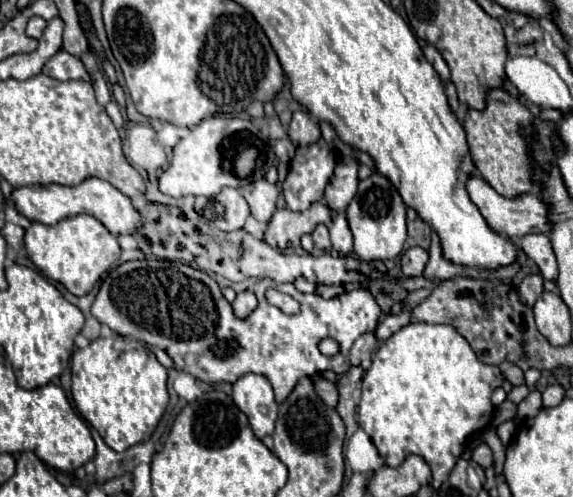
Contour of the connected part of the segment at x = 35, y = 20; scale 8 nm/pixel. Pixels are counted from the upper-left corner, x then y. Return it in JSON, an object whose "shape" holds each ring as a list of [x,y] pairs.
{"shape":[[[32,17],[32,19],[28,21],[26,35],[28,35],[28,37],[34,37],[34,39],[40,39],[40,35],[42,35],[42,31],[44,31],[46,25],[48,25],[46,19],[42,19],[42,17]]]}

